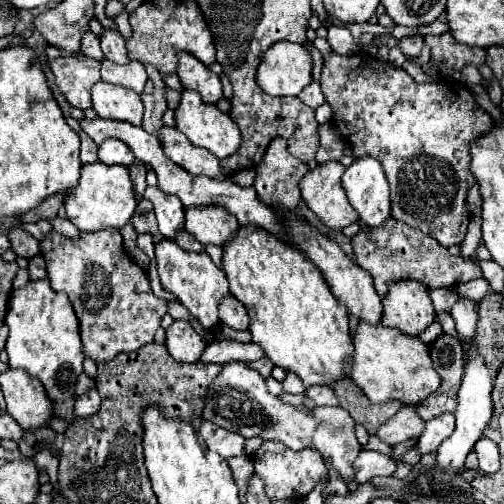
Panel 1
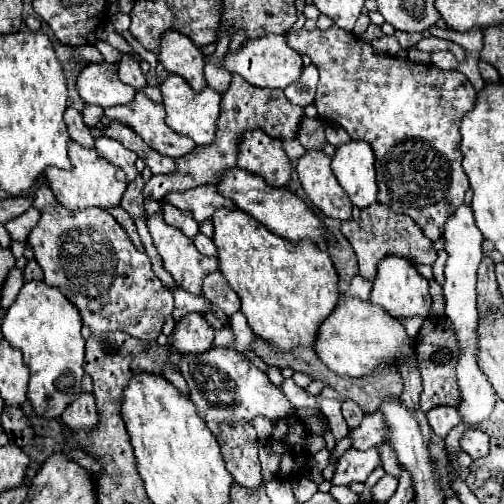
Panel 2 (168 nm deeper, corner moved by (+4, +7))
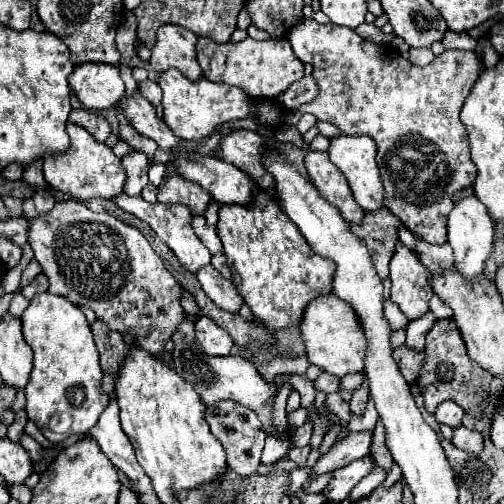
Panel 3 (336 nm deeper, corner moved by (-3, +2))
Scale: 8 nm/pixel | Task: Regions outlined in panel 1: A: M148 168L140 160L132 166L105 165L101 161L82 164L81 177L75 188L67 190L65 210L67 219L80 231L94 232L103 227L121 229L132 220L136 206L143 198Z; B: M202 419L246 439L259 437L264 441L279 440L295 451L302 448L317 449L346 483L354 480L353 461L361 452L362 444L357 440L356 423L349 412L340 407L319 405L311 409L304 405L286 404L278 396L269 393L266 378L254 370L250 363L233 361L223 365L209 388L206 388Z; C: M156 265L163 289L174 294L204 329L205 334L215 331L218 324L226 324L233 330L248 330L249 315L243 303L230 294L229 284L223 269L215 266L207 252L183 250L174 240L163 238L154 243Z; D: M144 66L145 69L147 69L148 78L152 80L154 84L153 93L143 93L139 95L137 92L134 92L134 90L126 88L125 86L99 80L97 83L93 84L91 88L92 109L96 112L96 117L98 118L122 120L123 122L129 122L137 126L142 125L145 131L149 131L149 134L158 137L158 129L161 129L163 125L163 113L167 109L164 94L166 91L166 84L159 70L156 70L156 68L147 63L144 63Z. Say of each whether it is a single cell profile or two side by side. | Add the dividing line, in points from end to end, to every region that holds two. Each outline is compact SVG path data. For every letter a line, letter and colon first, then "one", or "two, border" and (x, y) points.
A: two, border (128, 167), (132, 185), (137, 203)
B: one
C: two, border (229, 293), (226, 293), (217, 304), (217, 315), (220, 322)
D: two, border (141, 95), (140, 99), (143, 105), (142, 124)

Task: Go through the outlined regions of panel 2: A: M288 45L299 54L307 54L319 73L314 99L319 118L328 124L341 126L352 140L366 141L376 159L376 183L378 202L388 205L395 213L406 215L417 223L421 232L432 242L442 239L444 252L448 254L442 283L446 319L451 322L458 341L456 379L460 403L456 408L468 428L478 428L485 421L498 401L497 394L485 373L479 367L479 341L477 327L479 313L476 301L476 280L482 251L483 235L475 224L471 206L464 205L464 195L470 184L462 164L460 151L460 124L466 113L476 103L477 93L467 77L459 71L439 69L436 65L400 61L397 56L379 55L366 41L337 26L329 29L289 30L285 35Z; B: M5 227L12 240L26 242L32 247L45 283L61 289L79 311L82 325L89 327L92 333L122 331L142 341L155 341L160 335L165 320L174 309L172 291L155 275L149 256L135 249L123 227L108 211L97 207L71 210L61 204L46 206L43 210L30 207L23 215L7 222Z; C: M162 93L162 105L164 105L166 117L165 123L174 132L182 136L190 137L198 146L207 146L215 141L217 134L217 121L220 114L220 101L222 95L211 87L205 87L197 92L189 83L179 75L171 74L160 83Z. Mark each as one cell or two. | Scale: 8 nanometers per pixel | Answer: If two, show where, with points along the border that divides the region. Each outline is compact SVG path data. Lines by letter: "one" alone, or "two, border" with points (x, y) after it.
A: two, border (462, 204), (444, 222), (442, 238)
B: two, border (41, 210), (40, 218), (28, 233), (26, 242)
C: one

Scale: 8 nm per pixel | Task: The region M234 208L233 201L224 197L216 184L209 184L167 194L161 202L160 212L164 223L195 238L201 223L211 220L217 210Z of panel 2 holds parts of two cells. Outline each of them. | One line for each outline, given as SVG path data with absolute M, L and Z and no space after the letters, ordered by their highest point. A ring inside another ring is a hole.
M216 184L200 185L187 191L172 192L164 197L164 201L168 201L177 209L191 213L198 225L211 220L213 214L219 209L235 208L233 201L218 191Z
M163 200L161 202L160 212L162 213L164 223L172 225L172 227L175 227L187 237L195 238L200 231L200 225L198 225L197 221L193 219L191 213L177 209L177 207L170 205L168 201Z

